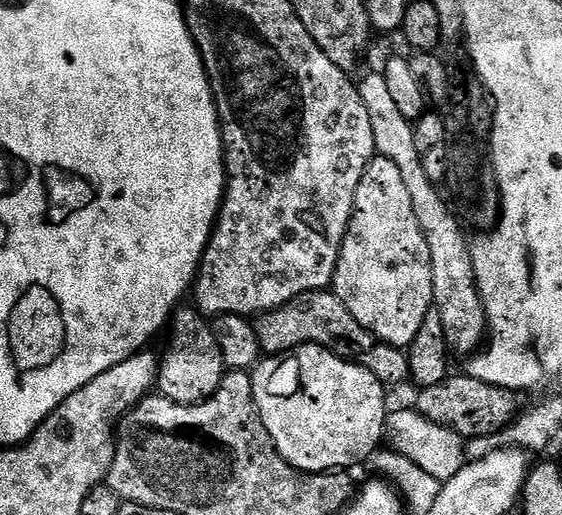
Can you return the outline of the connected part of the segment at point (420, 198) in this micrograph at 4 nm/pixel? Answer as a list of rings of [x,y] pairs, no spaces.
[[[381,73],[367,75],[363,80],[358,80],[357,86],[361,93],[361,101],[365,101],[365,109],[369,112],[369,121],[373,125],[376,152],[382,158],[393,161],[397,169],[401,169],[401,178],[405,180],[405,185],[409,189],[409,197],[413,197],[413,213],[417,213],[421,233],[425,233],[425,241],[431,254],[435,298],[433,307],[441,313],[441,325],[445,325],[448,350],[456,356],[469,357],[484,344],[488,329],[487,314],[473,273],[471,243],[463,236],[464,224],[456,212],[456,216],[451,212],[452,204],[450,202],[447,204],[443,200],[443,195],[439,192],[442,190],[431,183],[429,177],[425,177],[425,169],[417,153],[412,120],[406,119],[401,114],[401,109],[397,109],[397,101],[393,101],[393,93],[389,93],[385,77]]]

